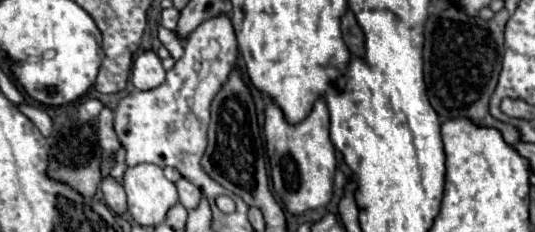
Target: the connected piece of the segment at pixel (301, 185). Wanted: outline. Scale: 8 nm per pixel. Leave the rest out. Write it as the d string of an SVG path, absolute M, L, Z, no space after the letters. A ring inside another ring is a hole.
M323 97L313 103L311 113L301 121L291 125L285 113L273 101L265 107L265 139L267 155L271 165L273 189L291 213L305 213L309 209L325 207L333 193L335 175L335 147L329 141L329 109Z

